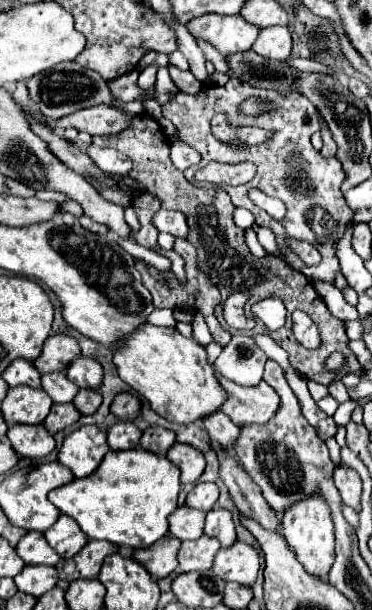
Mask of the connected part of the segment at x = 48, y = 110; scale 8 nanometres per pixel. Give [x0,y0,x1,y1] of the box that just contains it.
[27,60,144,120]

